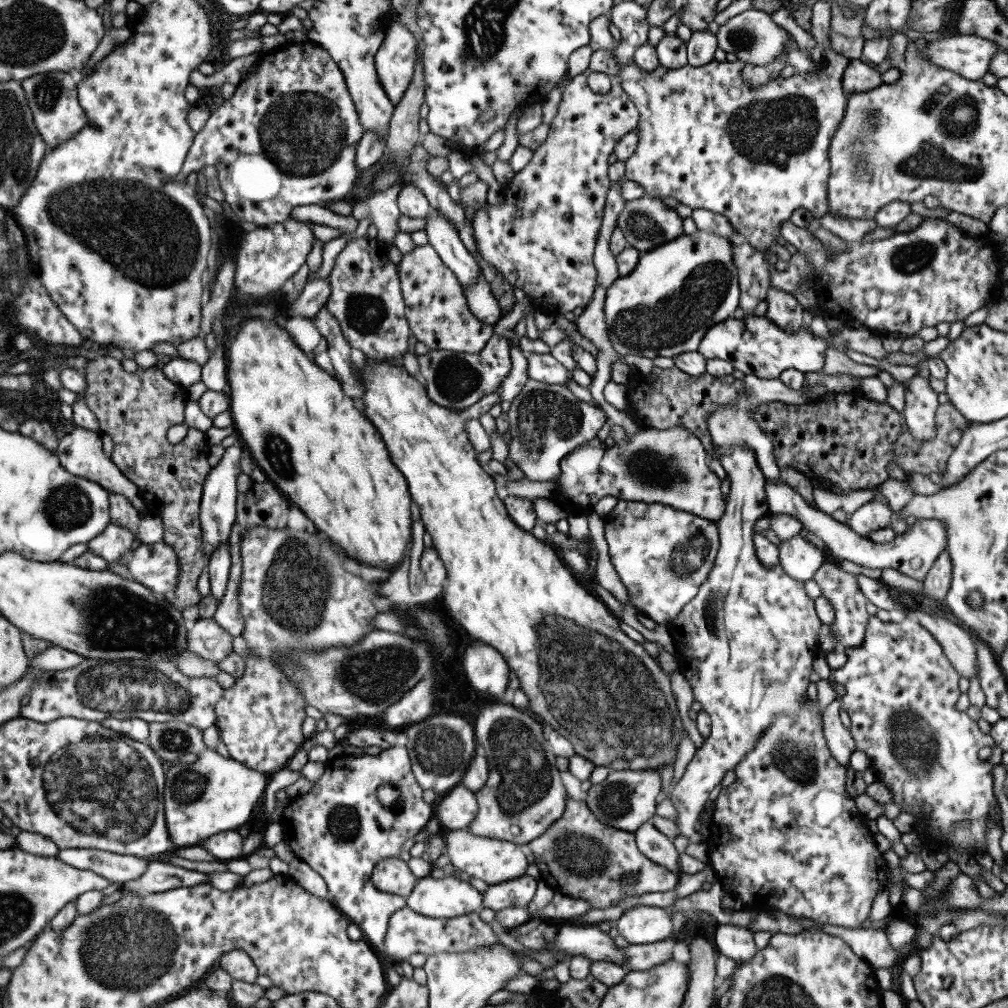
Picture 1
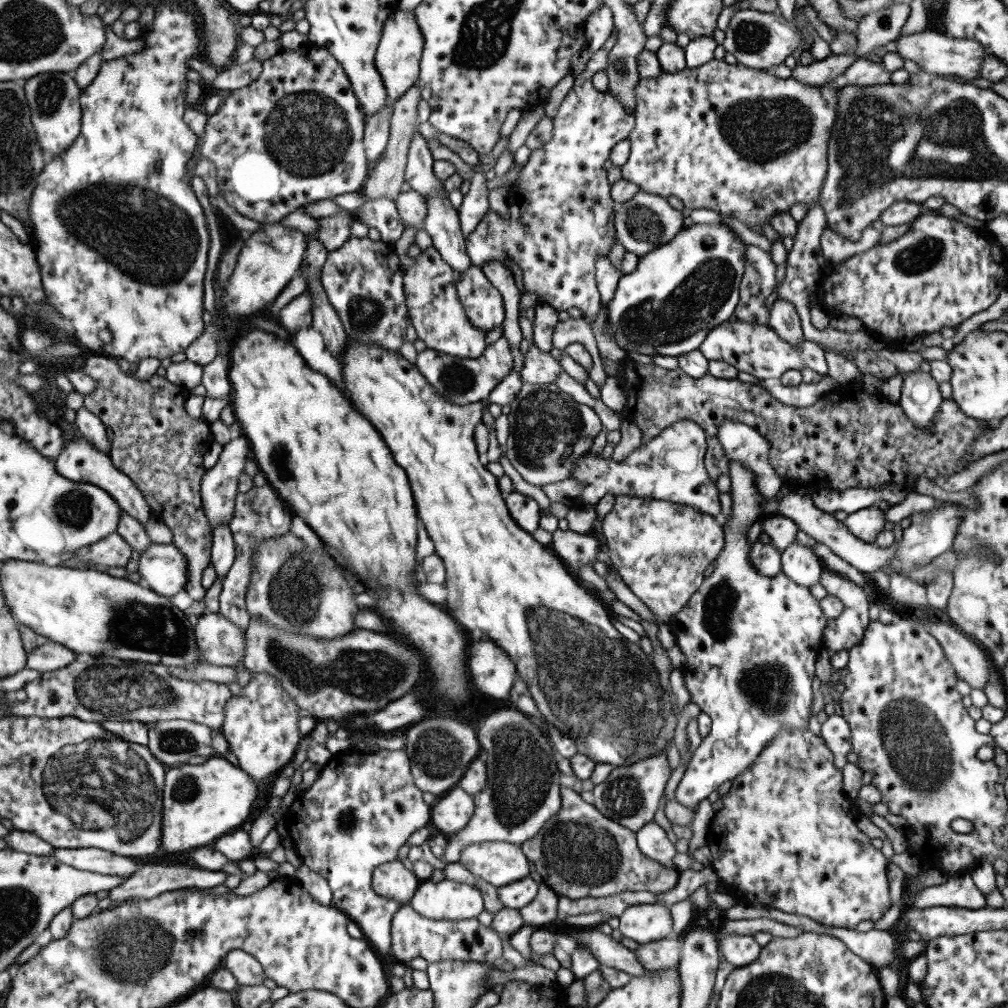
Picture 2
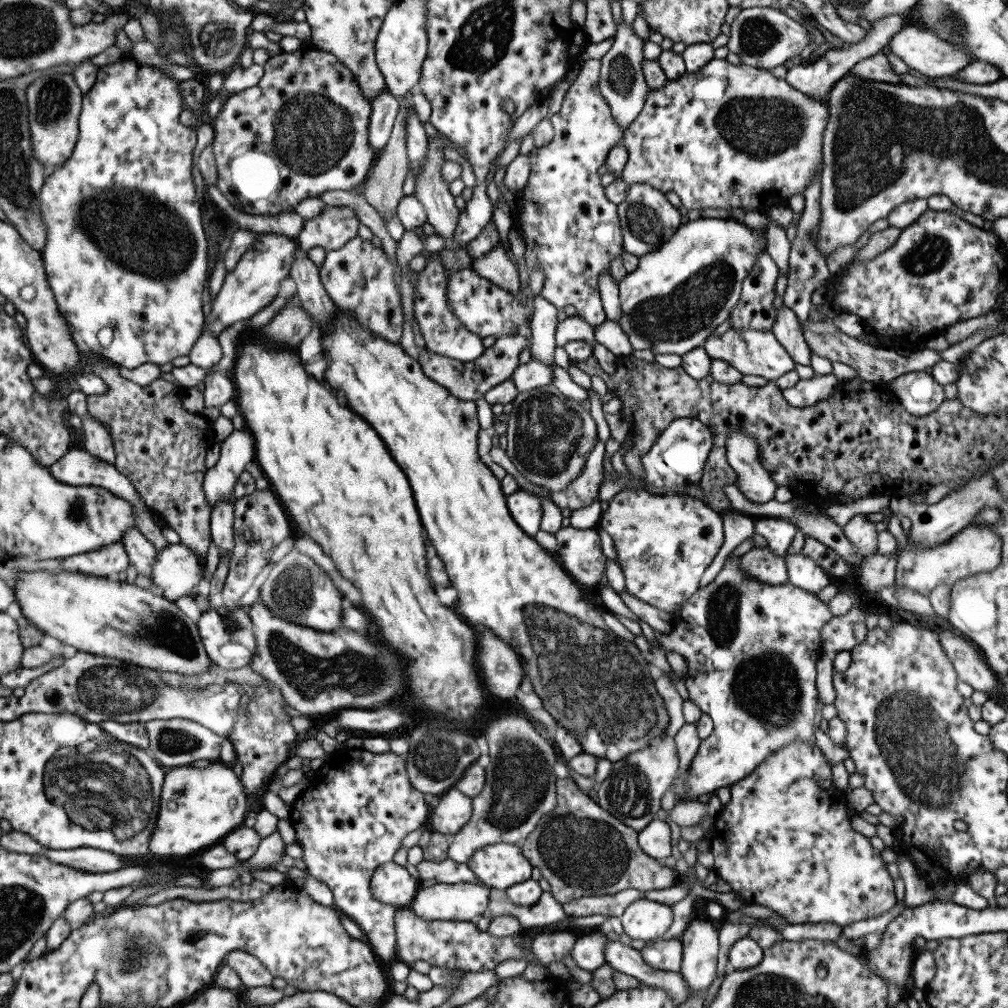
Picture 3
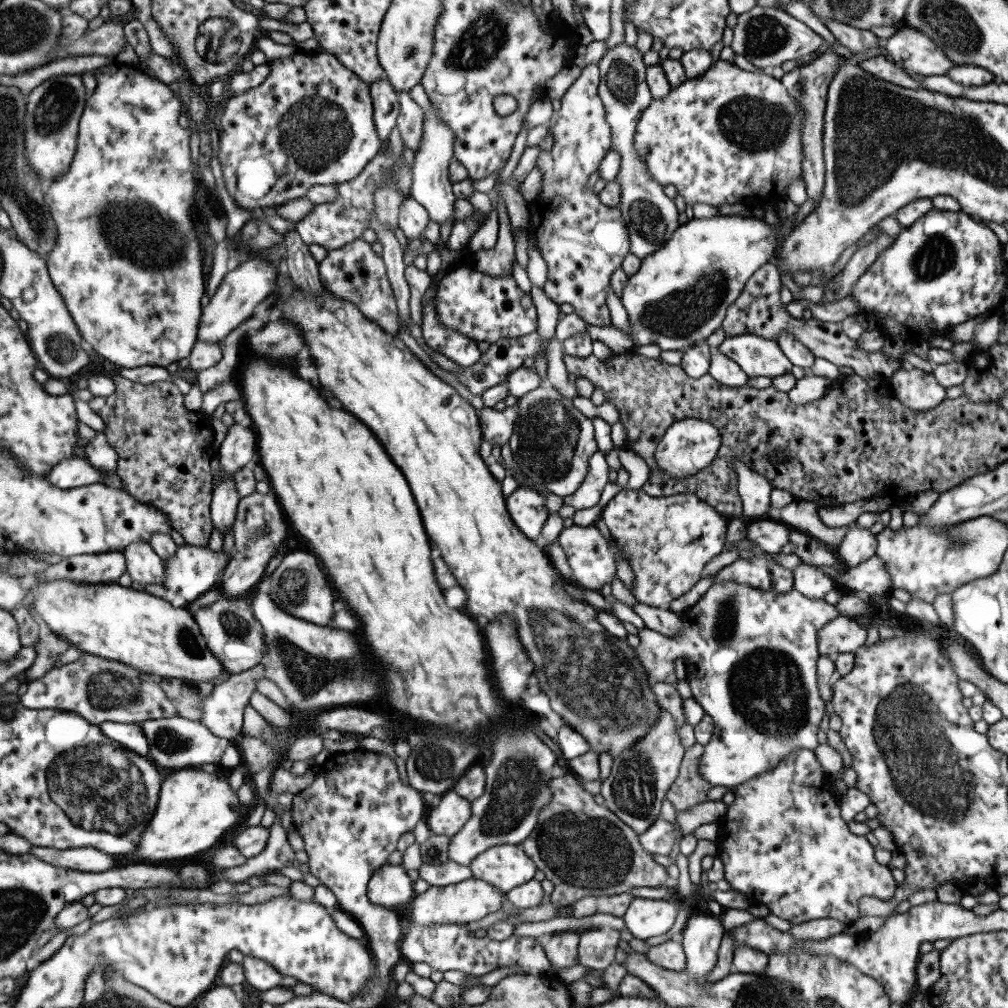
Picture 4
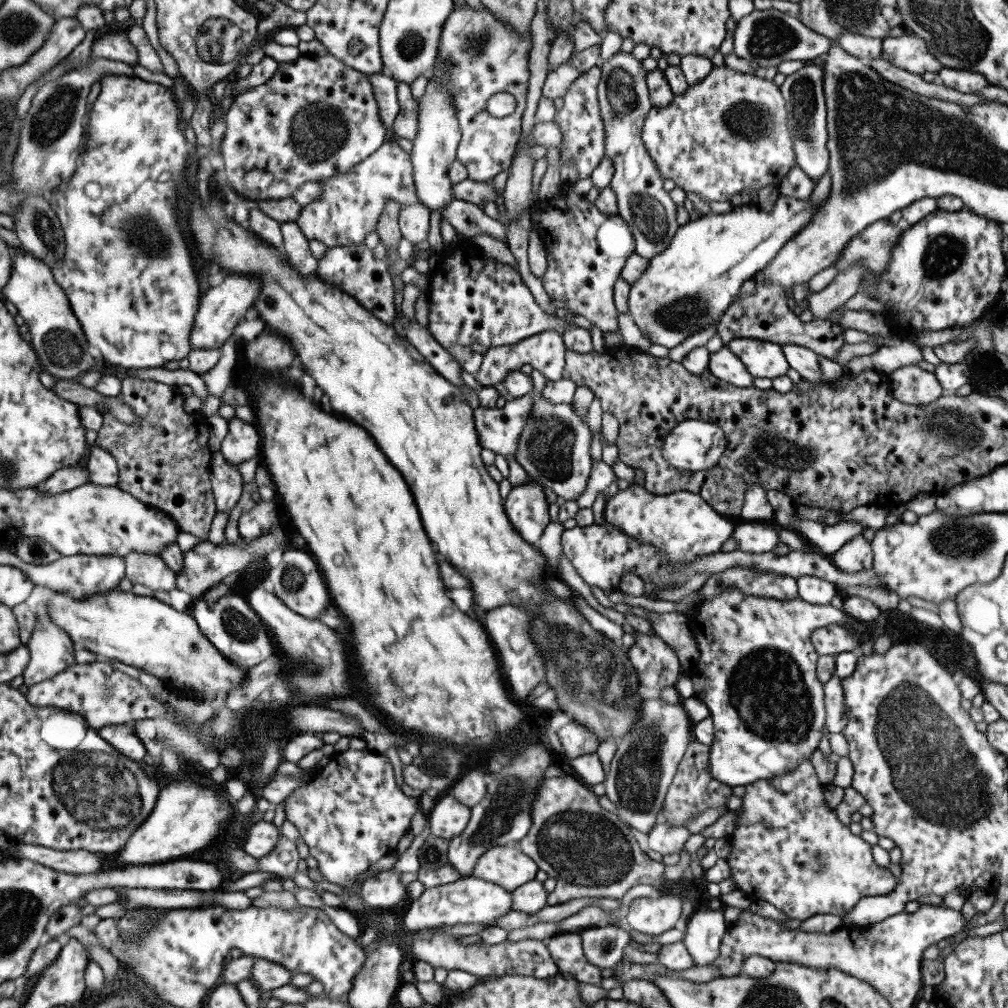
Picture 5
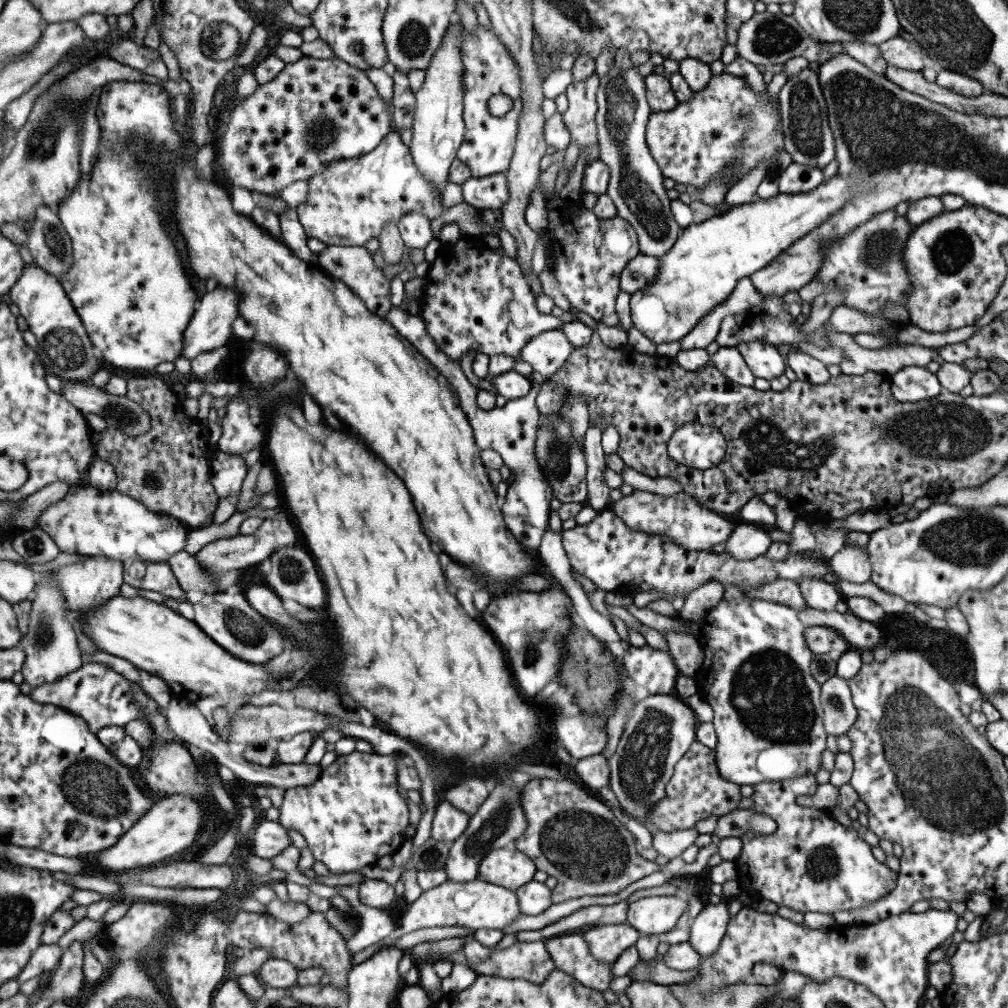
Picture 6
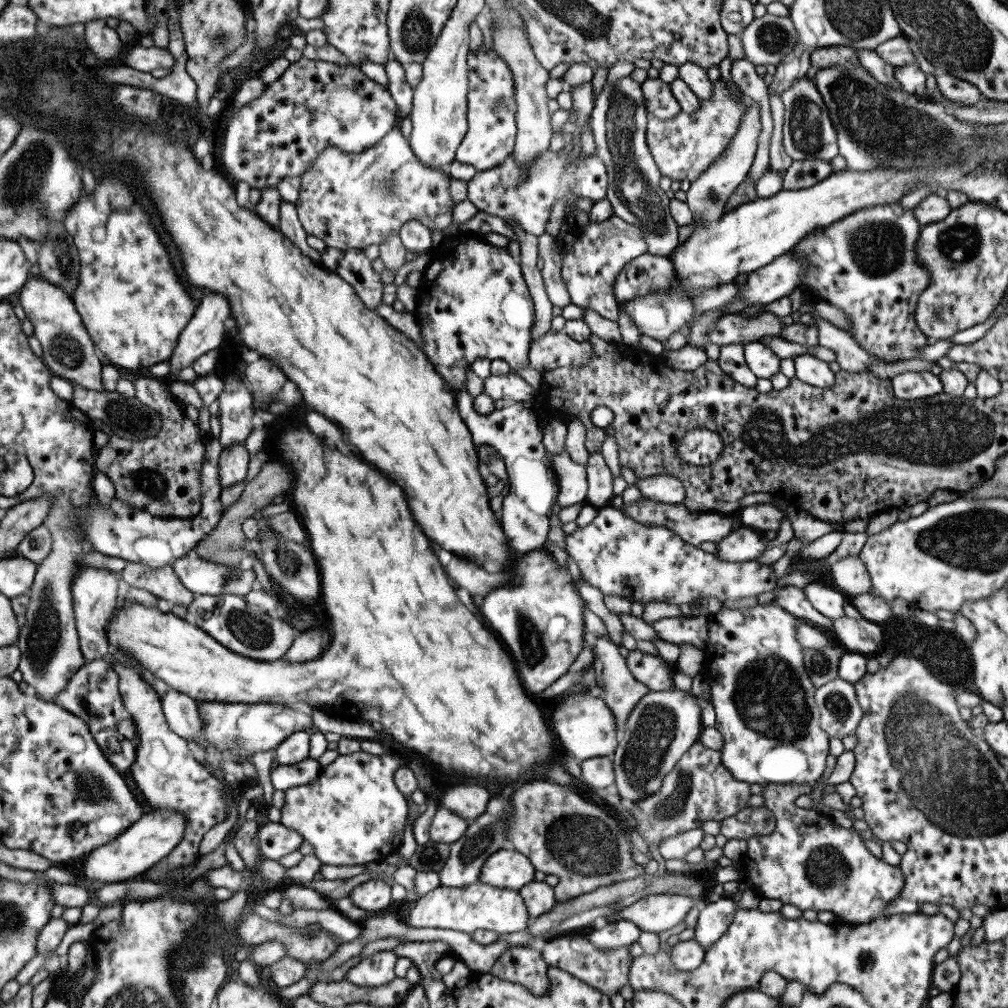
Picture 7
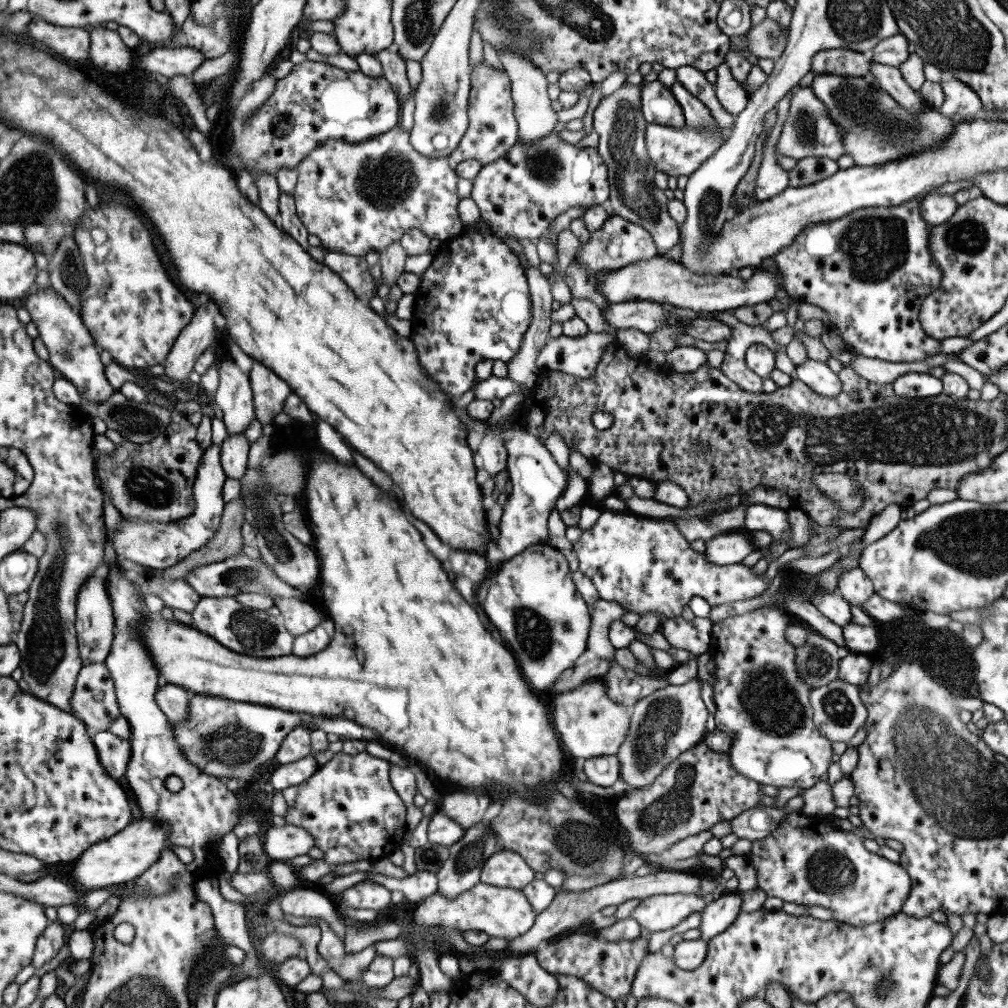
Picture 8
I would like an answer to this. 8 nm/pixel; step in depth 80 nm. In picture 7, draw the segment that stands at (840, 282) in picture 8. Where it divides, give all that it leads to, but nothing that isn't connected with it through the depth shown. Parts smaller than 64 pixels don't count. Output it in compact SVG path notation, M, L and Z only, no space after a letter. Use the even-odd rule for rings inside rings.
M898 202L889 205L878 205L853 211L851 215L845 216L840 221L829 225L827 228L813 230L812 233L809 233L800 242L797 242L797 245L789 251L791 253L797 253L803 261L807 261L807 268L805 268L805 272L803 272L803 276L801 276L801 284L798 288L805 292L813 289L815 294L817 294L816 298L818 298L819 301L839 308L839 310L841 310L841 312L843 312L849 319L850 325L846 331L853 337L855 343L857 343L865 353L875 355L879 357L879 359L883 359L883 361L894 362L915 358L921 353L921 349L927 347L931 342L931 340L917 328L914 321L917 299L921 292L923 292L923 289L927 288L927 285L929 285L929 274L927 274L927 270L921 268L922 266L915 260L915 243L917 243L920 228L921 226L920 224L917 224L917 220L913 218L911 210L903 210Z

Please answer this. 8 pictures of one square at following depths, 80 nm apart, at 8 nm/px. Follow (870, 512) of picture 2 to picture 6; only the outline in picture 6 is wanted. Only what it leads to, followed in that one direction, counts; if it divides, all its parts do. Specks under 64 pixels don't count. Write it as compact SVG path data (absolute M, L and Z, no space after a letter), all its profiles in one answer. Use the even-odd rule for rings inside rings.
M843 547L827 560L830 572L839 580L863 584L870 580L868 554L861 547Z

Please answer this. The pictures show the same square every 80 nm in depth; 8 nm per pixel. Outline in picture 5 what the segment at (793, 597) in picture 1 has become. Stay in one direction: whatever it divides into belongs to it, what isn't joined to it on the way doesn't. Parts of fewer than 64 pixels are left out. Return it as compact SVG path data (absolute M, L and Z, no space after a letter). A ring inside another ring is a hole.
M734 587L721 589L714 597L689 608L687 625L692 632L698 658L688 675L694 697L703 702L712 721L714 739L709 746L707 761L712 777L730 787L745 786L761 778L793 771L803 759L810 759L821 740L825 692L816 677L818 654L812 647L809 635L812 630L841 623L862 639L870 638L864 621L856 620L829 604L811 604L799 597L775 600L747 596ZM635 631L636 641L626 649L626 655L636 672L638 684L649 689L661 690L675 687L675 682L680 675L678 660L670 646L667 646L657 636L642 635Z

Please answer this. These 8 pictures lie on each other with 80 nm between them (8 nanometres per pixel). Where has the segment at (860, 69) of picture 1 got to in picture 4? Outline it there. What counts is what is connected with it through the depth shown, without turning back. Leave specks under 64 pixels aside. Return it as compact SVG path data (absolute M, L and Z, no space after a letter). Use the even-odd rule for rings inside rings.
M877 55L867 58L858 63L867 74L873 75L881 81L887 81L895 86L905 89L919 90L922 86L915 81L909 74L900 69L898 65L884 57Z

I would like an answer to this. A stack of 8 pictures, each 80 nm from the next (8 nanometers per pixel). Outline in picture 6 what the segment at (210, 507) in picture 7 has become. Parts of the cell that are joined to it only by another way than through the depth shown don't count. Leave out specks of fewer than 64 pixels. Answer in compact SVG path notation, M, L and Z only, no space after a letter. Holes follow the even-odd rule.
M85 484L50 504L37 517L36 526L47 533L60 552L113 560L138 558L145 562L163 562L182 550L191 530L173 517L147 510L136 499L113 491L99 491Z

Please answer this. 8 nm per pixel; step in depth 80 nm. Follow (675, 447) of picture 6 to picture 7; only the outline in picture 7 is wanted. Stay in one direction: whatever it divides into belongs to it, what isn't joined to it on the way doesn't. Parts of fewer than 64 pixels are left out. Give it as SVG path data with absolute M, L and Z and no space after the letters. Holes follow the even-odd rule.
M688 430L685 438L678 440L676 453L686 463L703 466L715 460L721 452L722 442L709 430Z

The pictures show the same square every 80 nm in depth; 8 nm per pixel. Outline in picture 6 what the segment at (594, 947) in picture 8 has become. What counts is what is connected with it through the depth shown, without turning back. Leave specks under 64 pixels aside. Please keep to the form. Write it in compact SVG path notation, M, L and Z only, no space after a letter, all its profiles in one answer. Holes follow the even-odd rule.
M557 935L544 943L556 970L565 972L587 988L607 990L614 978L611 976L612 964L594 959L581 935Z

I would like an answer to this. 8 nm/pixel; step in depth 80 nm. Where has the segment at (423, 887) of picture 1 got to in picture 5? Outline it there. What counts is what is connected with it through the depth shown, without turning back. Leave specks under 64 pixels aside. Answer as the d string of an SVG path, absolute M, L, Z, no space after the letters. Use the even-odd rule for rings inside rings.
M461 877L449 884L425 889L420 896L411 900L402 920L402 930L411 933L421 929L451 926L453 924L489 924L512 909L511 893L492 882L479 878Z

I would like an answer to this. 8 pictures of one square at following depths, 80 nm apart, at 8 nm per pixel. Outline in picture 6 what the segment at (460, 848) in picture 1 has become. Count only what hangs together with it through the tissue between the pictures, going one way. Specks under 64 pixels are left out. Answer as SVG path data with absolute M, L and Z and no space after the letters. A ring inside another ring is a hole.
M517 849L489 851L481 860L476 879L514 891L533 878L534 862Z

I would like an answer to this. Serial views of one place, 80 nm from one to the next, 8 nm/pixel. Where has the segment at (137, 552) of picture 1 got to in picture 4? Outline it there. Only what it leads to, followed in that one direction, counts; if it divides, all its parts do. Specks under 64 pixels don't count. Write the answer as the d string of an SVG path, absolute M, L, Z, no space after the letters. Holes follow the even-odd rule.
M183 545L177 546L176 551L170 555L169 558L163 560L163 586L166 590L172 590L174 593L180 594L185 601L191 603L196 600L205 591L213 588L216 584L217 576L222 574L222 570L229 571L233 564L232 554L230 557L225 555L223 551L213 552L207 545L205 546L191 546Z

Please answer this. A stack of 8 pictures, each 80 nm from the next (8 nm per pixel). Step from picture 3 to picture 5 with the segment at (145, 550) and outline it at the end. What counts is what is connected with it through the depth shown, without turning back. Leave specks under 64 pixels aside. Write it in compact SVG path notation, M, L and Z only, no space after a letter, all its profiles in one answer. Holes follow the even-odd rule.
M131 552L122 557L124 577L131 584L143 584L151 590L173 590L176 588L176 574L155 554Z

